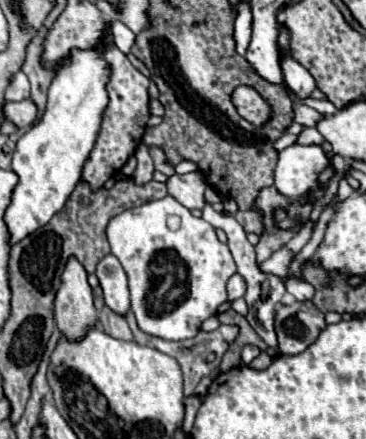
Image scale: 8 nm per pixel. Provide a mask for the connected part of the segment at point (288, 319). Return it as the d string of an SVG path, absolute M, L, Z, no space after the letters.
M294 302L290 306L278 306L276 318L274 318L274 328L278 336L278 350L282 354L300 354L304 352L320 334L320 330L326 326L324 314L312 304L312 302Z

